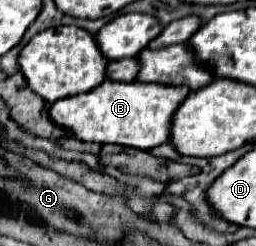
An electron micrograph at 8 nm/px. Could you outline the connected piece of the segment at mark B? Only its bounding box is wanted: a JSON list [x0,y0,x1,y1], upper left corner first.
[48,80,190,150]

